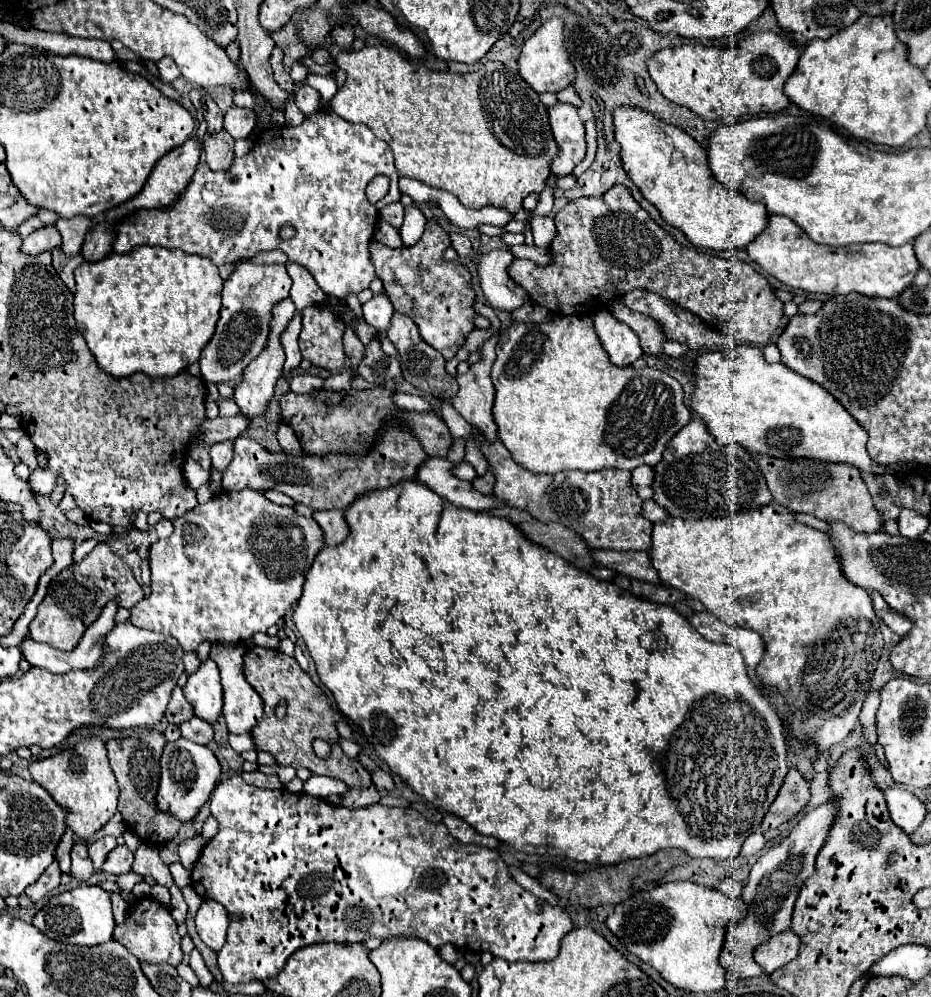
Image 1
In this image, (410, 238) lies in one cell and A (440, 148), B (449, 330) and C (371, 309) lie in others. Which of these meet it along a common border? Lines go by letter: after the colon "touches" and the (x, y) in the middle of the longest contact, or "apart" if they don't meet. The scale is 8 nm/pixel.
A: apart
B: touches (420, 236)
C: apart

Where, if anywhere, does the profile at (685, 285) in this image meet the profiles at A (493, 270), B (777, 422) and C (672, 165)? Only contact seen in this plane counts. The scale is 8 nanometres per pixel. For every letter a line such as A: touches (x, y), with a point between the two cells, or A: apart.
A: touches (515, 281)
B: touches (748, 344)
C: touches (702, 249)

